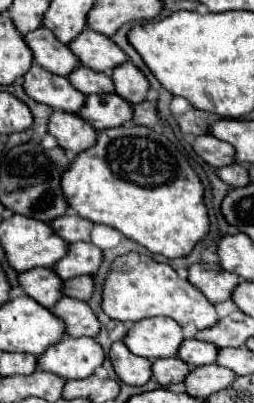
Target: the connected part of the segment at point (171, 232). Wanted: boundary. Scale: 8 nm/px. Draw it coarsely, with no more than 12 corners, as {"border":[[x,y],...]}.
{"border":[[147,126],[101,130],[67,206],[153,254],[209,234],[201,180]]}

